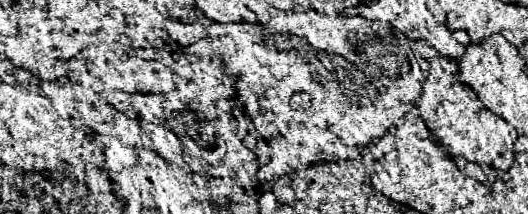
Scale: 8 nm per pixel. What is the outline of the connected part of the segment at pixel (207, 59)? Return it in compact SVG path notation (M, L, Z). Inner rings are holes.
M201 38L199 42L183 48L177 54L167 54L159 48L133 48L133 56L159 60L167 64L177 74L177 86L169 94L125 94L125 92L105 92L105 88L87 72L85 64L77 58L67 62L67 78L83 88L91 88L119 112L135 112L135 118L159 124L171 130L181 142L183 156L193 156L193 164L203 166L203 174L211 176L229 176L241 188L249 190L253 184L253 176L259 168L255 152L247 150L241 144L241 134L237 134L237 120L231 114L231 106L227 98L231 96L229 78L223 72L223 64L211 52L209 40Z

